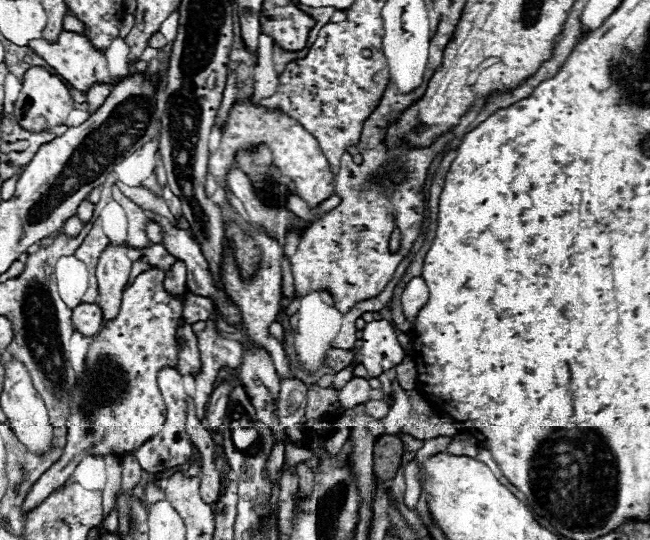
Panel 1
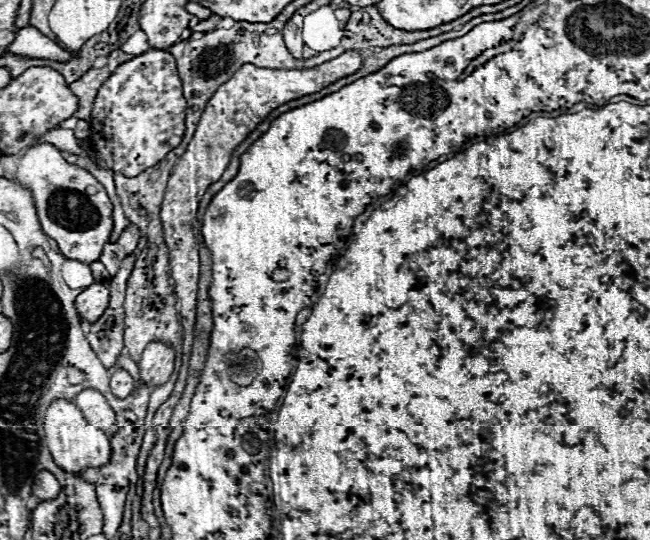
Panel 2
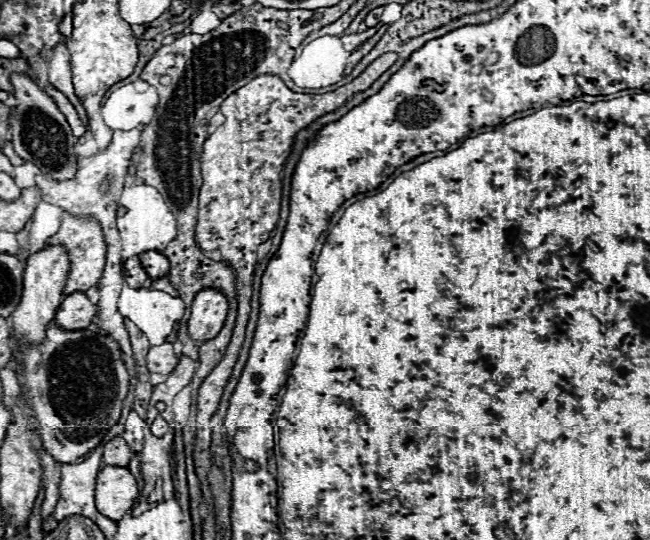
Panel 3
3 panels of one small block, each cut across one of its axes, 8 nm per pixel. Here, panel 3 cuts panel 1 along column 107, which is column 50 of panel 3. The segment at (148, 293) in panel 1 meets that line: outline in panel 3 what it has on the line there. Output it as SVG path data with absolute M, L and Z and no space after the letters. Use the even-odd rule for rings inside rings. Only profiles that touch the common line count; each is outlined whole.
M50 322L46 328L46 340L42 344L22 348L22 370L24 386L30 394L30 402L40 426L42 446L54 456L56 462L68 464L86 456L88 450L94 450L100 444L108 428L120 420L130 378L122 364L118 342L110 340L108 336L98 336L88 330L60 330L54 322Z

